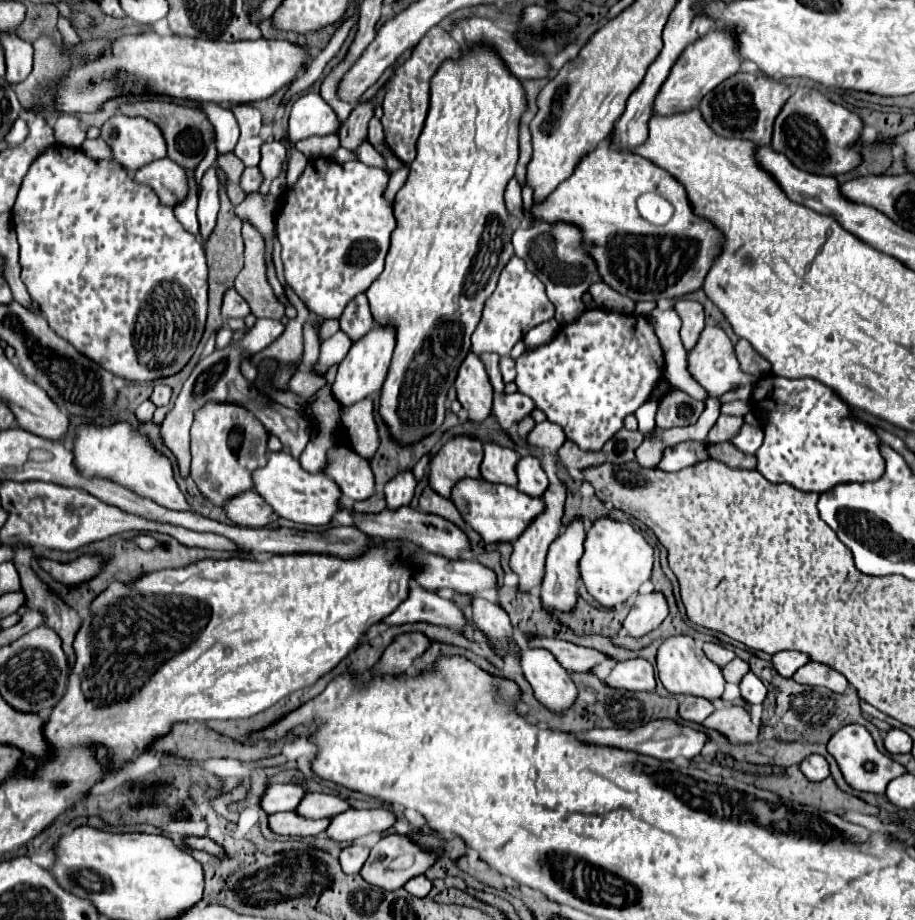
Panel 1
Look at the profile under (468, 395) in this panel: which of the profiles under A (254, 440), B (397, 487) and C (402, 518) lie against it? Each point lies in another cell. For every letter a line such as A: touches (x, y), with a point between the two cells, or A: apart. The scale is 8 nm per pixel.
A: apart
B: apart
C: apart

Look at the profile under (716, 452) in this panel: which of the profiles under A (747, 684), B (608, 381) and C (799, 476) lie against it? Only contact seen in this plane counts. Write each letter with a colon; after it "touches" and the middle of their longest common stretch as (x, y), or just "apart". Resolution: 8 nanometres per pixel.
A: apart
B: apart
C: touches (756, 461)

